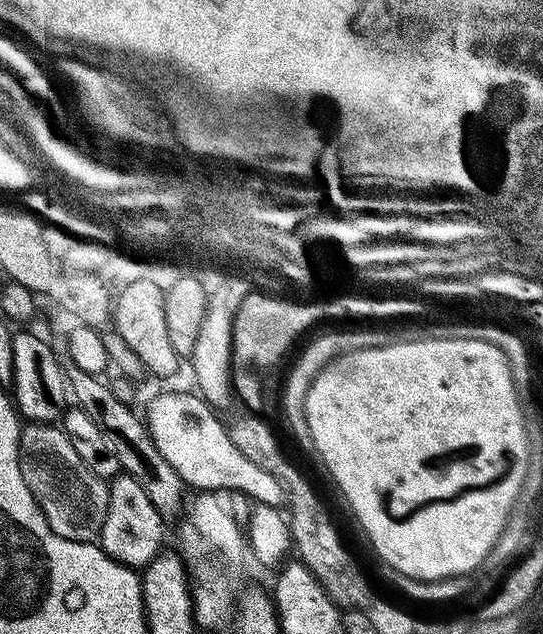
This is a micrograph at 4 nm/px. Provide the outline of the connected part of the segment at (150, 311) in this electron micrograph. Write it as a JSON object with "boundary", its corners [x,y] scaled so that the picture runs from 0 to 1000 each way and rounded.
{"boundary":[[[271,443],[232,446],[221,454],[223,467],[212,472],[204,503],[215,508],[223,535],[245,552],[245,560],[282,591],[319,591],[326,585],[330,563],[308,532],[308,500],[304,498],[304,468],[300,459]]]}

